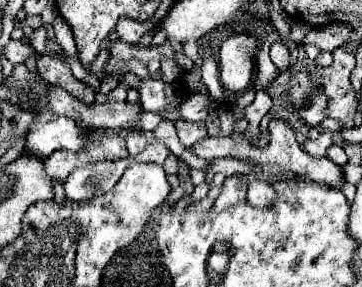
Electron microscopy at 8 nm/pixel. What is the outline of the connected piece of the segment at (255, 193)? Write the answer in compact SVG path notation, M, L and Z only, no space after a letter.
M253 179L249 181L249 191L247 191L247 203L253 207L267 207L275 199L275 191L267 181Z

